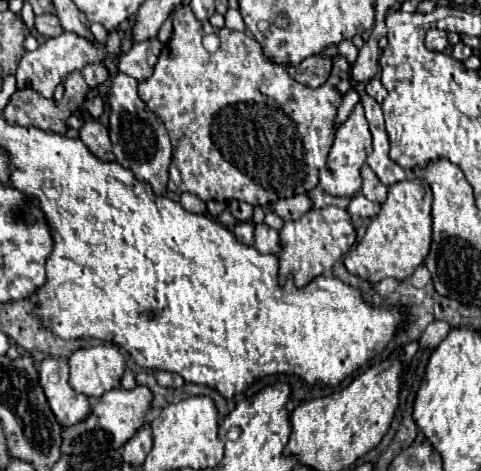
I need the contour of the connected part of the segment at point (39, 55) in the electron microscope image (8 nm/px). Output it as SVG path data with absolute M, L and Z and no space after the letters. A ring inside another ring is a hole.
M111 30L107 34L107 42L99 44L99 42L91 42L75 32L63 32L61 36L49 38L47 42L43 42L35 52L25 52L25 56L19 60L17 66L17 86L25 88L31 86L37 92L41 92L47 98L53 98L53 90L57 84L61 84L65 80L65 76L73 70L79 70L87 64L93 62L105 62L107 58L119 54L121 50L121 42L123 42L123 32L121 30Z

